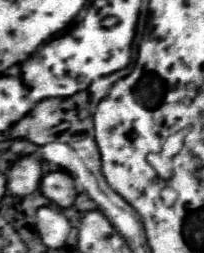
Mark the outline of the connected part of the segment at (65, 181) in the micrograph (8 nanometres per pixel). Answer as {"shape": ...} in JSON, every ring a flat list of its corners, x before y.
{"shape":[[67,171,47,173,41,179,41,193,49,197,53,203,57,203,59,207,71,207,77,197,73,177]]}

